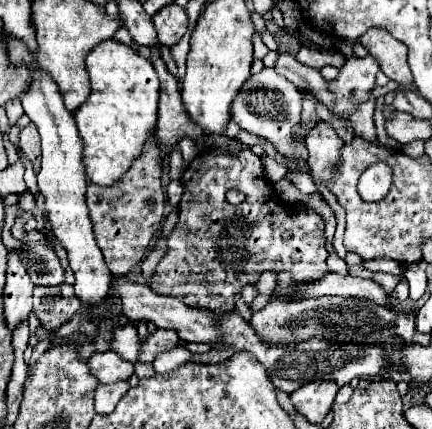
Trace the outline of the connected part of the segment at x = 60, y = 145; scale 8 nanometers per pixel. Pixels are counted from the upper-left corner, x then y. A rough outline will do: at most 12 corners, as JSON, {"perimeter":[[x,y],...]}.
{"perimeter":[[53,79],[23,95],[43,159],[47,221],[75,295],[97,305],[111,273],[85,201],[83,139]]}

